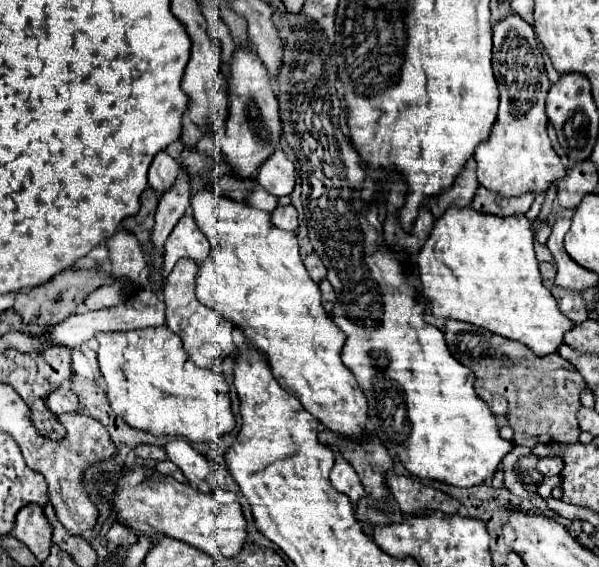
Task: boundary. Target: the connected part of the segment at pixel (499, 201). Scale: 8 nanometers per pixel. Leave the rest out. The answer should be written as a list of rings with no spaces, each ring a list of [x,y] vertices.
[[[483,187],[477,189],[477,195],[471,203],[475,211],[487,213],[487,215],[499,215],[499,217],[509,217],[509,215],[525,215],[531,207],[535,197],[531,195],[521,195],[517,199],[505,199],[503,195],[485,191]]]

